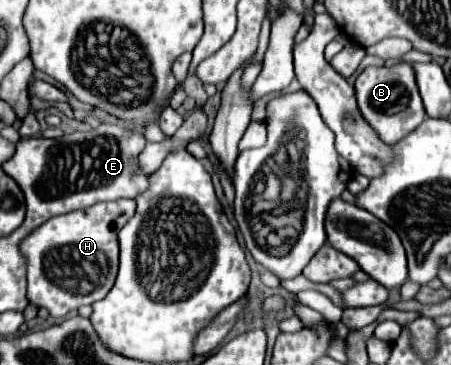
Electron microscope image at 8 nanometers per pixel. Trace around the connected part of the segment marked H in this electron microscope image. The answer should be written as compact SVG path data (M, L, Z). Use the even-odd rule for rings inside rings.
M134 199L96 203L86 209L56 215L46 223L42 223L40 227L36 227L28 237L24 237L20 243L20 253L26 257L26 269L28 269L28 301L34 303L36 307L48 309L52 317L66 317L70 311L76 311L82 305L92 305L100 301L114 285L118 273L118 231L134 215L134 209L136 209Z

